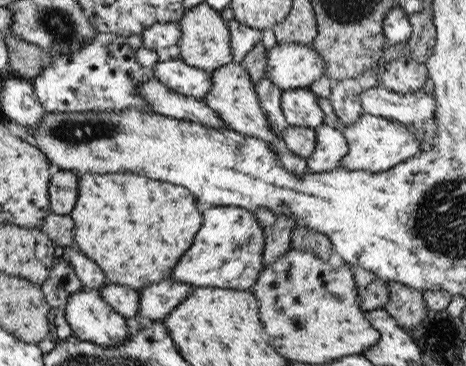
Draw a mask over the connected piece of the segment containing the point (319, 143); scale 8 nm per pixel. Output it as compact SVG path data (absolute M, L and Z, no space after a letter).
M319 124L315 127L315 145L305 160L310 173L325 173L339 168L339 161L347 153L347 144L340 129Z

